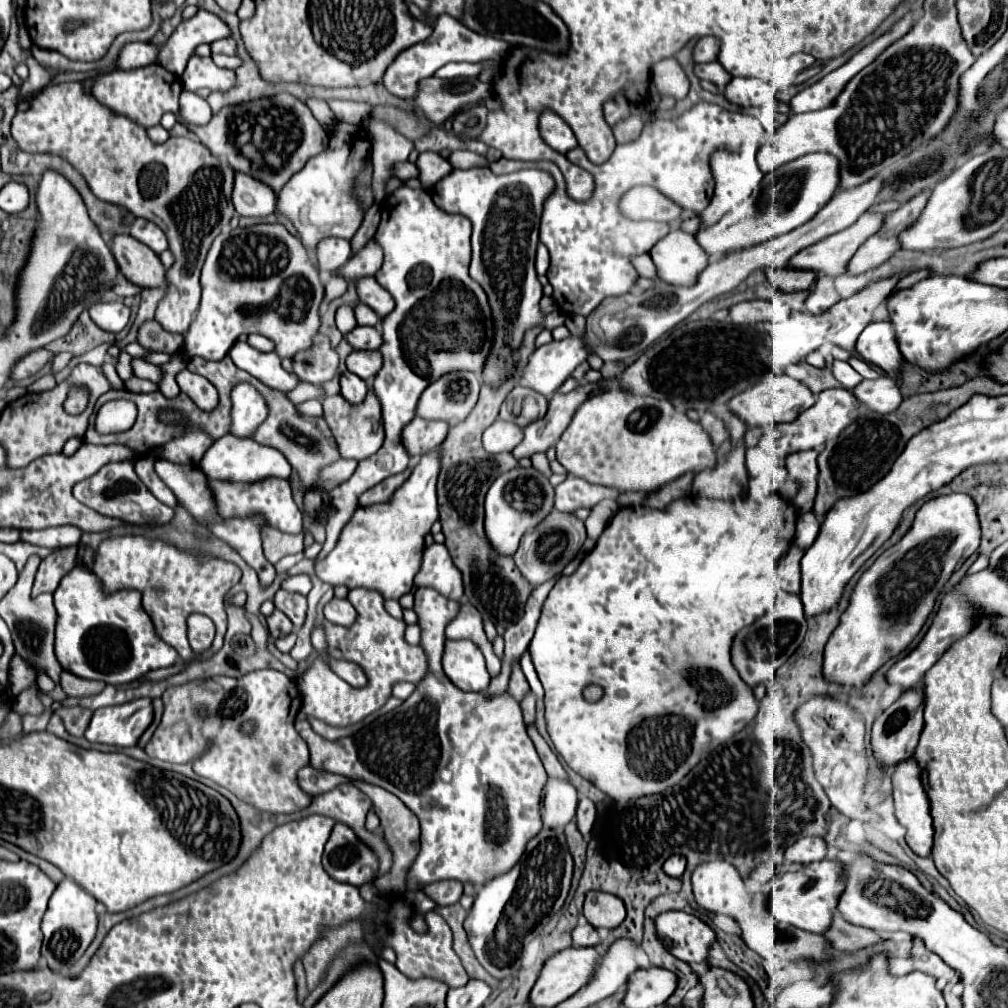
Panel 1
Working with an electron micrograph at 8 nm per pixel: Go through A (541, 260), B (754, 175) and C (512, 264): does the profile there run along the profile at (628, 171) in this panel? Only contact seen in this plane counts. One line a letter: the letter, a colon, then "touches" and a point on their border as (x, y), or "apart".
A: touches (549, 255)
B: touches (712, 176)
C: touches (545, 197)

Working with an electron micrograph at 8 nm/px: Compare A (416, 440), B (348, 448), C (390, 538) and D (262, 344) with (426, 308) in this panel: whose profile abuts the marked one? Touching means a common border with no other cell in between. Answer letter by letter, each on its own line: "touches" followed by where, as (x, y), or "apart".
A: touches (402, 440)
B: touches (382, 425)
C: touches (339, 535)
D: apart

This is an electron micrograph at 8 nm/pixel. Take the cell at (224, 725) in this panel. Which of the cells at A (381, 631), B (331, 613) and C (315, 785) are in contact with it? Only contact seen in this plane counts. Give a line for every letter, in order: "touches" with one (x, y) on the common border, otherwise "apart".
A: touches (296, 685)
B: apart
C: touches (300, 785)

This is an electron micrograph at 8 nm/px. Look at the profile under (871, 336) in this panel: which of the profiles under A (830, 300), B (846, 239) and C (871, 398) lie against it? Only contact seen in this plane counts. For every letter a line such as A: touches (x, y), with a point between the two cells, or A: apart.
A: apart
B: apart
C: touches (890, 376)

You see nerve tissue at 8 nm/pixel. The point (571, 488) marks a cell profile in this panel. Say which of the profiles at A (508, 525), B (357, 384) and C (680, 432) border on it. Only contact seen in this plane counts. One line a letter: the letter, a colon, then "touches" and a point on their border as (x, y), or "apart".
A: touches (555, 497)
B: apart
C: touches (594, 483)

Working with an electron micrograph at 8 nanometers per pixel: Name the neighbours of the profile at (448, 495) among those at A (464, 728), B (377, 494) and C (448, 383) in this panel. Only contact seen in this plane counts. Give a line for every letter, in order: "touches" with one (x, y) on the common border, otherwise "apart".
A: touches (461, 582)
B: apart
C: touches (472, 408)

